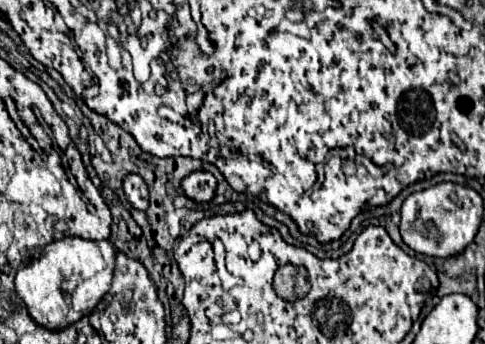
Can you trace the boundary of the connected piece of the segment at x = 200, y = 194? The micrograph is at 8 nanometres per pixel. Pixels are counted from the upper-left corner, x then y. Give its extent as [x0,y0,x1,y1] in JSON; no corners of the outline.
[182,172,216,202]

